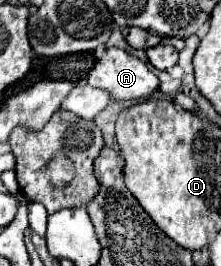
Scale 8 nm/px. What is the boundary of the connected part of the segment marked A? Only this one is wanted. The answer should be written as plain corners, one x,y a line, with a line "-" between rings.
109,47
99,57
87,75
87,83
107,89
115,101
119,99
145,99
159,89
159,79
149,67
123,49

